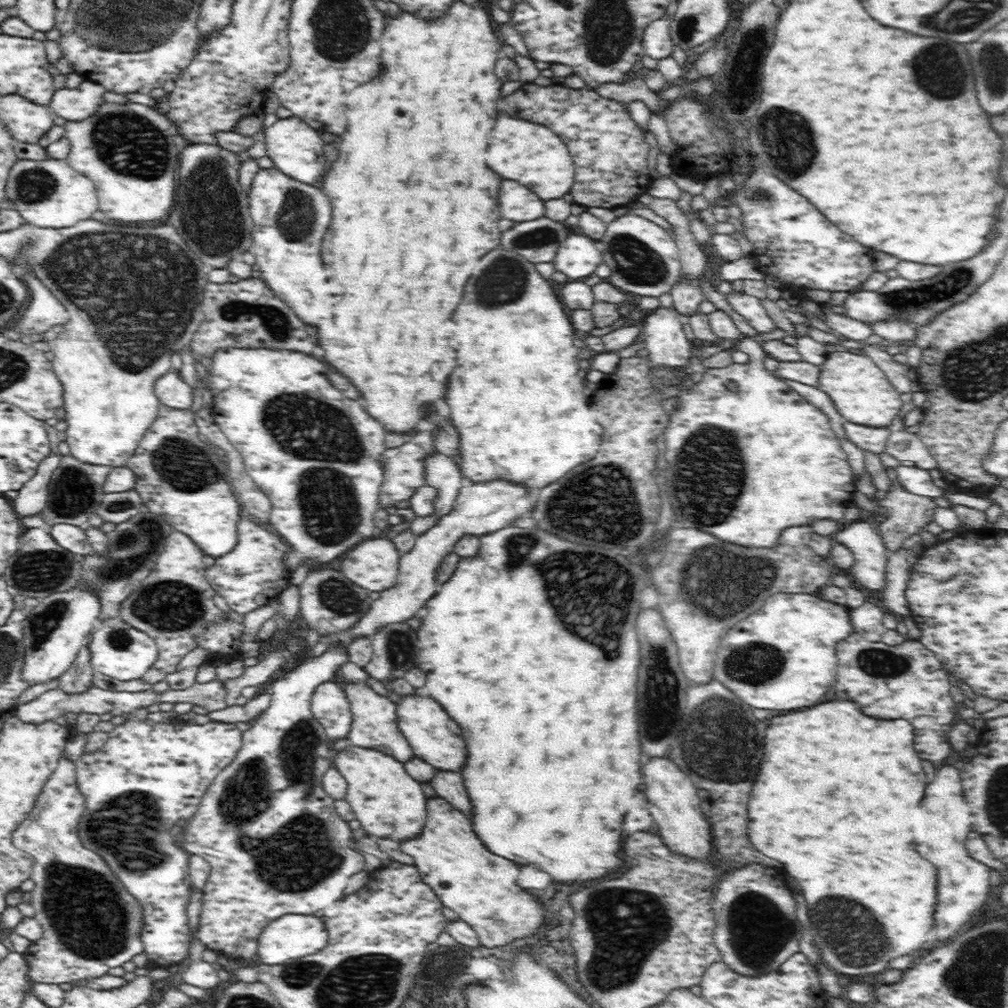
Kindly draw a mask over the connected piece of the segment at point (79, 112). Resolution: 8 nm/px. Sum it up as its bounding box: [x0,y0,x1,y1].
[48,80,106,121]

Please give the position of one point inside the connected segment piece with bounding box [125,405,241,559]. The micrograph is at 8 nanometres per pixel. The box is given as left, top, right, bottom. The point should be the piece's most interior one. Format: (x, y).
(179, 477)

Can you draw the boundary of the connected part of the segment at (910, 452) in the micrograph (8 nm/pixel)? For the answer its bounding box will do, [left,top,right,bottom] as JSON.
[884,416,937,470]

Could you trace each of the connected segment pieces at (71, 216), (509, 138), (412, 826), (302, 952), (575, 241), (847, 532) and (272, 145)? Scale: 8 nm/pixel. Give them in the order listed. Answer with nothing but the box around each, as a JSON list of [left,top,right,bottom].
[[6,158,99,229],[488,118,575,201],[332,744,427,842],[258,914,328,964],[554,234,602,280],[837,521,888,590],[265,116,326,184]]

